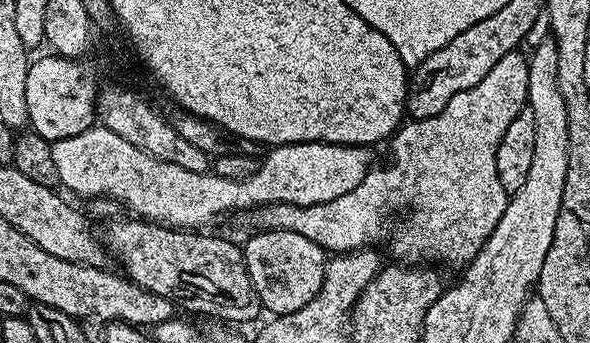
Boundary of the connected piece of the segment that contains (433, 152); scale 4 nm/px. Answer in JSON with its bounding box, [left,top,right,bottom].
[251,50,528,266]

